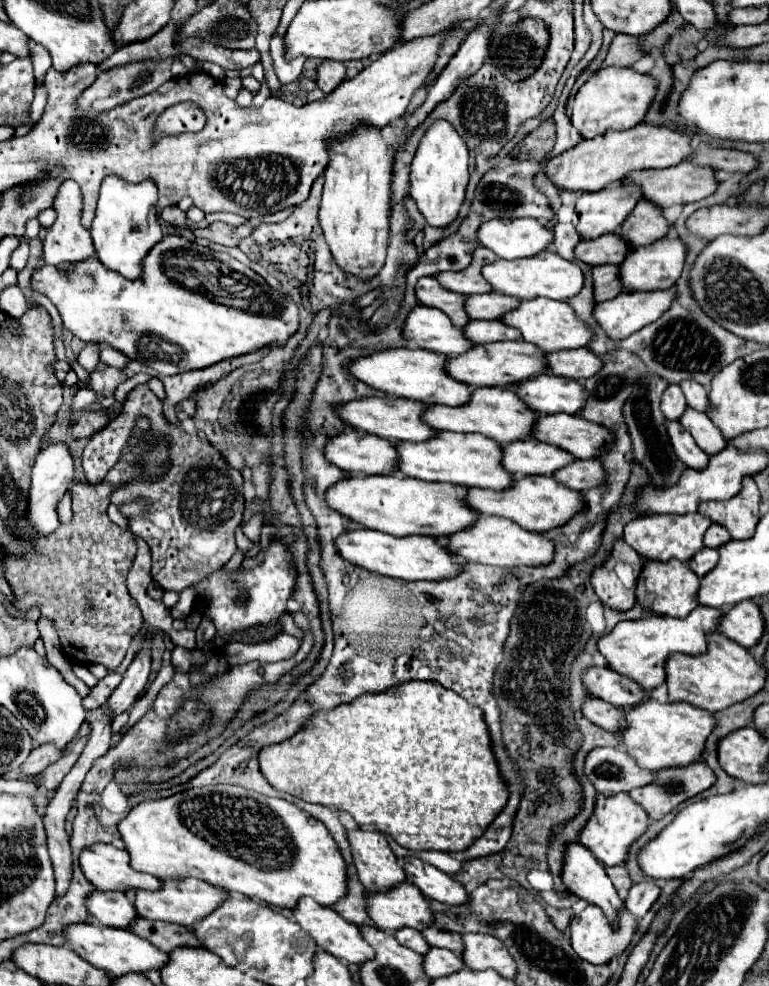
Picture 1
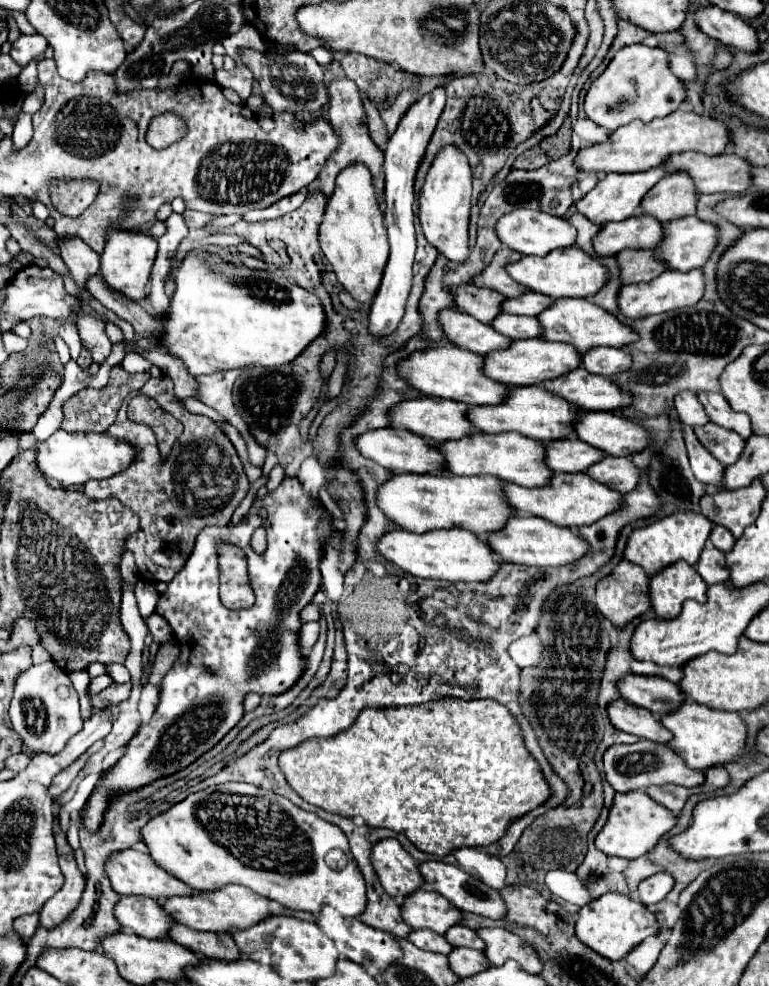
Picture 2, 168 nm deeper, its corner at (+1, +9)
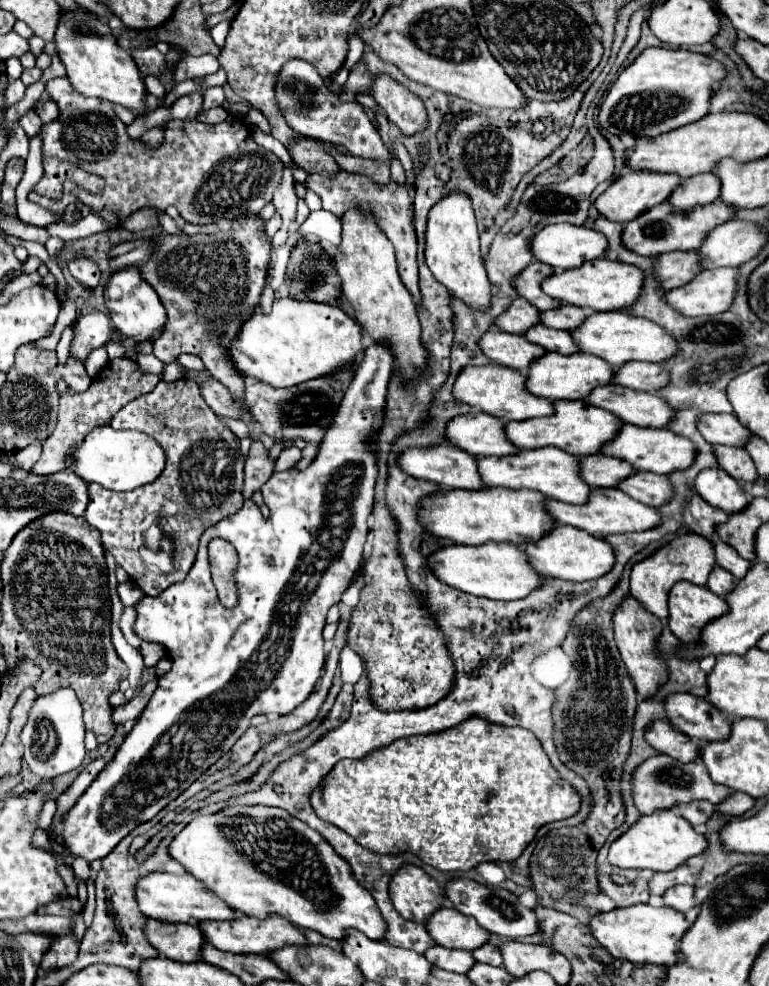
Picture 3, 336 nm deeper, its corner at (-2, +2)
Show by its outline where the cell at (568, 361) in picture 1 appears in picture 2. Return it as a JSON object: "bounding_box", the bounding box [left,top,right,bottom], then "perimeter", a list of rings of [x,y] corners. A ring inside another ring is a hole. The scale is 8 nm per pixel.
{"bounding_box":[581,347,631,377],"perimeter":[[[593,347],[581,353],[581,365],[589,373],[603,377],[611,377],[617,371],[623,371],[625,367],[629,367],[629,363],[631,363],[629,355],[617,347]]]}

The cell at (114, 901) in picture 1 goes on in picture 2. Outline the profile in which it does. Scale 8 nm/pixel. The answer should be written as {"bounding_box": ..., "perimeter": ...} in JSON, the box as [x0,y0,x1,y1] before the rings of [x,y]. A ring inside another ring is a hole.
{"bounding_box":[113,895,173,939],"perimeter":[[[123,895],[113,909],[113,915],[125,931],[147,939],[165,939],[173,919],[159,907],[155,899],[143,895]]]}

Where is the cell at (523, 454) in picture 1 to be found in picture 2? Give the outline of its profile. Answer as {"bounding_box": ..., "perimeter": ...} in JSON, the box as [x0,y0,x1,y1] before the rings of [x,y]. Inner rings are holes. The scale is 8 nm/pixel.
{"bounding_box":[545,437,603,473],"perimeter":[[[577,437],[555,439],[547,443],[545,465],[551,471],[565,471],[565,473],[583,473],[589,463],[597,463],[603,459],[603,451],[589,447],[587,443],[579,441]]]}

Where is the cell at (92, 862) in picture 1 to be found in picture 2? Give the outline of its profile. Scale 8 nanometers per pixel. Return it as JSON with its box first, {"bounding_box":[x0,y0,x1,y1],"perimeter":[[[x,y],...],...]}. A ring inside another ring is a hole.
{"bounding_box":[105,849,195,899],"perimeter":[[[123,849],[123,851],[109,855],[109,859],[105,861],[105,873],[111,881],[111,887],[121,895],[149,895],[153,899],[165,899],[173,895],[193,895],[195,893],[195,889],[181,883],[177,877],[169,875],[167,871],[161,871],[161,867],[157,867],[153,859],[149,859],[147,853],[141,853],[135,849]]]}

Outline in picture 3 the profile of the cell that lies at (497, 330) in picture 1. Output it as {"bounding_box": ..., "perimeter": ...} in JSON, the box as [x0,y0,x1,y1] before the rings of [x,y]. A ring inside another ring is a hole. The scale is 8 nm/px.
{"bounding_box":[524,324,580,356],"perimeter":[[[540,324],[540,326],[534,326],[534,330],[528,330],[528,334],[524,334],[524,336],[530,342],[536,342],[536,344],[544,346],[548,352],[560,352],[564,356],[580,352],[572,334],[566,332],[566,330],[554,330],[554,328],[548,328],[548,326]]]}

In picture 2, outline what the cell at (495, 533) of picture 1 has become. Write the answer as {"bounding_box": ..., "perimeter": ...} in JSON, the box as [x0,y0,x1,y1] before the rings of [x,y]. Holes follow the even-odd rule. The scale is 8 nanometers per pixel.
{"bounding_box":[487,515,587,567],"perimeter":[[[511,515],[503,529],[489,533],[487,545],[503,561],[519,565],[535,565],[535,567],[557,567],[573,563],[587,551],[587,543],[573,529],[553,525],[541,517],[519,517],[519,515]]]}

